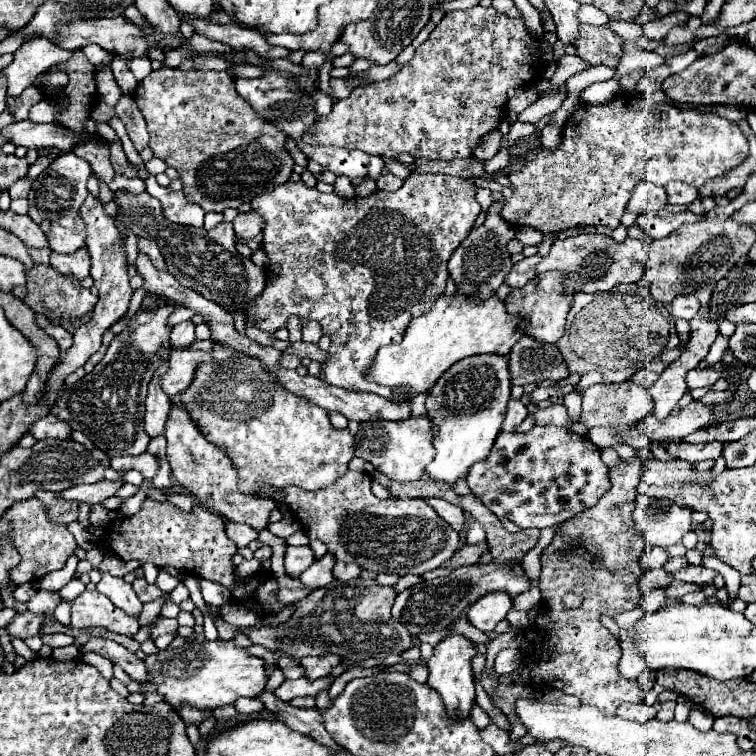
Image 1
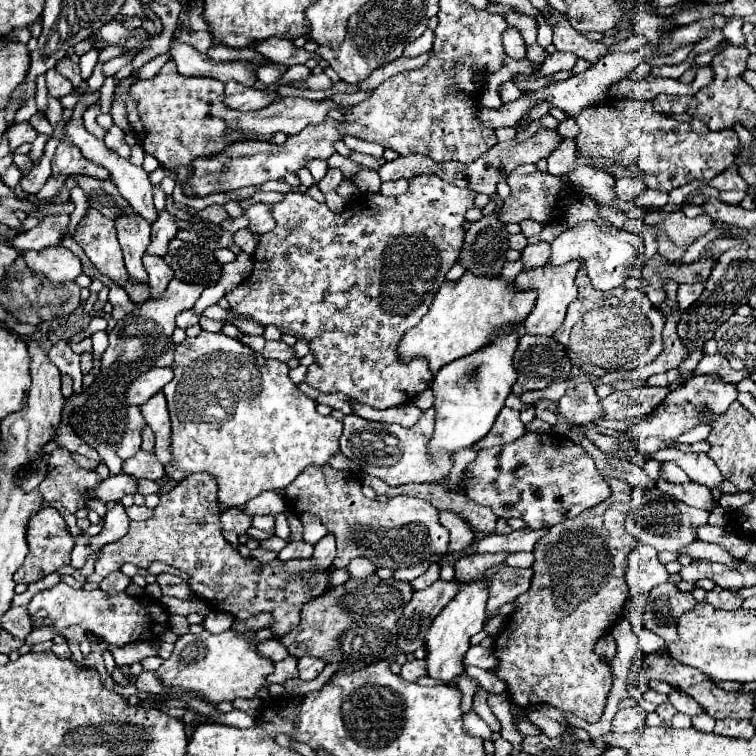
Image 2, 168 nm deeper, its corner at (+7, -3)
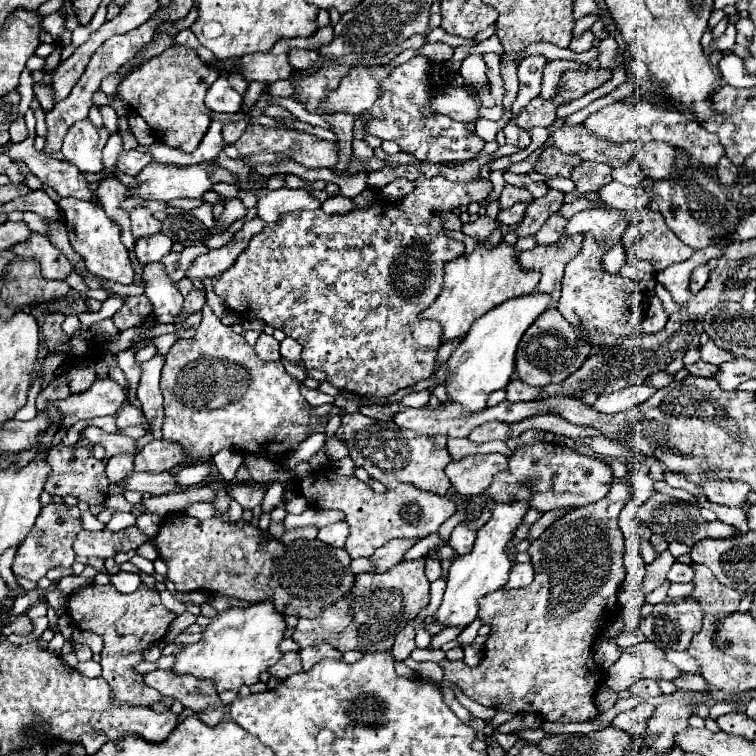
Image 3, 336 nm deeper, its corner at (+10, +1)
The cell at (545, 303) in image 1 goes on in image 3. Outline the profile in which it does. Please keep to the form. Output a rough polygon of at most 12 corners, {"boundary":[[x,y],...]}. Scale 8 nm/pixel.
{"boundary":[[582,234],[520,252],[522,268],[540,270],[536,290],[558,302],[564,268]]}

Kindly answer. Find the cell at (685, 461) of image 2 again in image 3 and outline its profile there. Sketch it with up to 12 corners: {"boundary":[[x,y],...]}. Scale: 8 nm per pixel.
{"boundary":[[706,478],[710,502],[744,508],[752,488],[746,482]]}

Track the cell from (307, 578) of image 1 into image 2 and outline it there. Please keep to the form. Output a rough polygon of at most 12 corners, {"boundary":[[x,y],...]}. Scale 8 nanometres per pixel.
{"boundary":[[327,534],[315,546],[317,568],[327,570],[335,558],[335,538]]}

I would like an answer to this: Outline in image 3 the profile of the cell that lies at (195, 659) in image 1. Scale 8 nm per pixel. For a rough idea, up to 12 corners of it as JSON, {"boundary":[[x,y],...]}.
{"boundary":[[272,600],[228,608],[174,672],[252,686],[280,658]]}

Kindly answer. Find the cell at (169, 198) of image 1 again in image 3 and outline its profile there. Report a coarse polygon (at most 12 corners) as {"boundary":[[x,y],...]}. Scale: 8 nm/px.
{"boundary":[[162,232],[136,240],[134,254],[142,266],[160,262],[172,250]]}

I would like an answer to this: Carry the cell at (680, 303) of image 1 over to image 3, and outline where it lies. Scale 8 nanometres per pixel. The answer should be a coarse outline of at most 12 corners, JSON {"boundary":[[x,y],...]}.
{"boundary":[[702,264],[692,270],[690,292],[704,288],[710,276],[710,266]]}

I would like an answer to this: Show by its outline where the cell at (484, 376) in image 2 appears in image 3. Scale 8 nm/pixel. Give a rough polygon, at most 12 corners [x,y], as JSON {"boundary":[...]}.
{"boundary":[[534,292],[472,324],[448,360],[448,398],[484,410],[506,388],[522,334],[548,308]]}

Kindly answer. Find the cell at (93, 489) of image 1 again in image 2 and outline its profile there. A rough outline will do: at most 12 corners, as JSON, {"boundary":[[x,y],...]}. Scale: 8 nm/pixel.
{"boundary":[[117,474],[93,488],[93,498],[119,502],[135,494],[135,478]]}

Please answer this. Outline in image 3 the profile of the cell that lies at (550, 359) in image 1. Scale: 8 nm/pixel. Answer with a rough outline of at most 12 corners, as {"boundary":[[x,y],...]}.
{"boundary":[[556,308],[524,332],[522,382],[544,388],[574,374],[592,344]]}

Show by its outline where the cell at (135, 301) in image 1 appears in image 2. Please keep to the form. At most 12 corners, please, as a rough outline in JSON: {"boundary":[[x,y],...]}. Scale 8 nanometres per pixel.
{"boundary":[[93,317],[89,326],[69,339],[80,342],[97,331],[105,330],[105,318]]}

